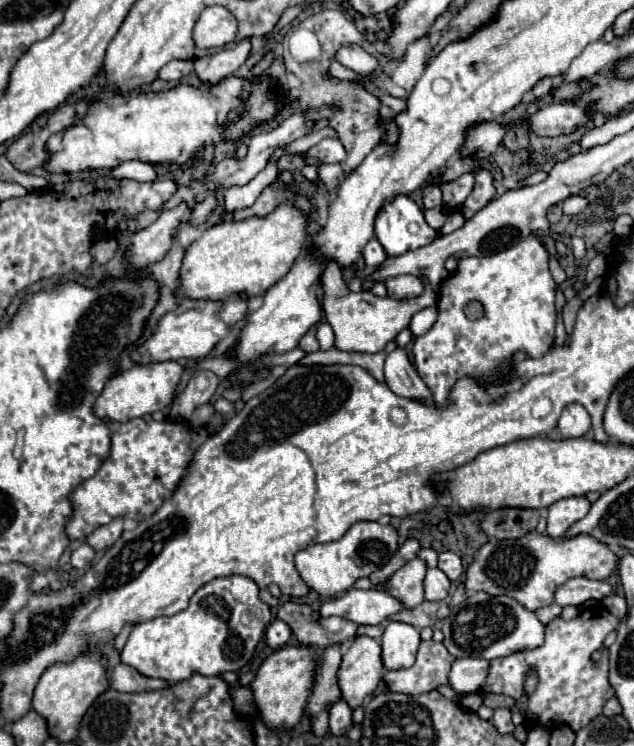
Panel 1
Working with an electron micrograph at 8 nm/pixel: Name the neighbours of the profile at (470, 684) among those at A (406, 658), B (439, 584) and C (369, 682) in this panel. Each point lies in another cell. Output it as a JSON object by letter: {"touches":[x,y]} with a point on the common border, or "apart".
{"A":"apart","B":"apart","C":"apart"}

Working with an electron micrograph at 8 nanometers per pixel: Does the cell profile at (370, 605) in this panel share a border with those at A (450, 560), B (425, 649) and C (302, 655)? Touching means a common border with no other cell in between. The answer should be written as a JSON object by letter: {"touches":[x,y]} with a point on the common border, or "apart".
{"A":"apart","B":"apart","C":"apart"}

